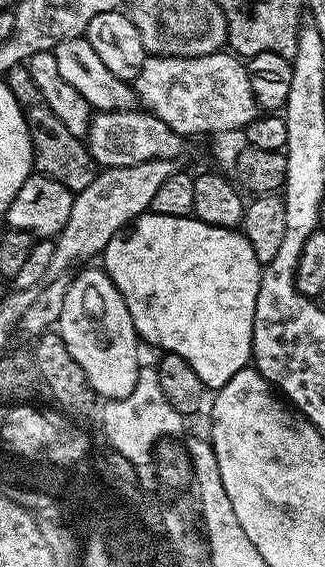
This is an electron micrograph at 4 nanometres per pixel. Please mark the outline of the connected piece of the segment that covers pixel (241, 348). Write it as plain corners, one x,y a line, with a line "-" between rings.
147,212
108,240
100,262
108,268
110,279
118,284
120,296
126,298
128,312
134,316
135,330
143,339
150,338
152,345
159,346
159,351
181,354
204,380
207,391
216,392
228,384
236,372
251,365
256,296
260,292
264,266
256,260
256,252
252,252
252,244
248,244
241,229
216,228
193,216
181,218

